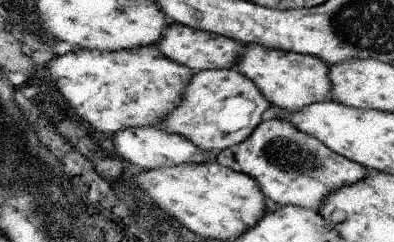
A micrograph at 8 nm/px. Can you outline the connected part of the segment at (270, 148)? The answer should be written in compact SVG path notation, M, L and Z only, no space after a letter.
M282 119L262 121L233 153L240 170L254 178L268 200L276 204L292 205L315 210L326 202L330 190L362 182L371 171L358 162L330 150L318 138L298 130L294 124Z

